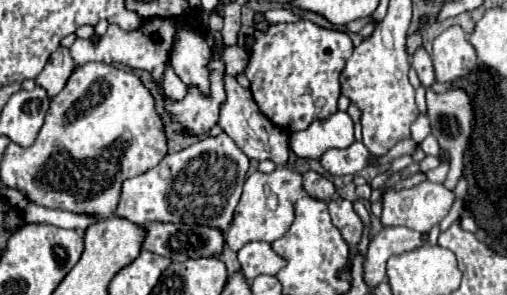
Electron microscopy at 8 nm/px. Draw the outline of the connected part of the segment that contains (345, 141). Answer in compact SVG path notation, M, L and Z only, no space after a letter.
M336 112L334 116L312 122L308 130L290 134L290 148L300 158L318 160L324 150L348 148L354 144L354 122L348 112Z

